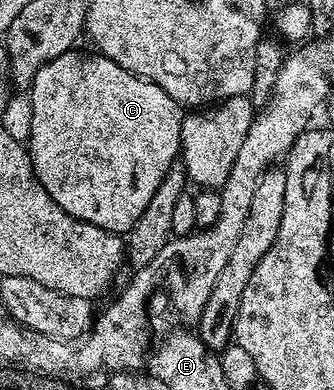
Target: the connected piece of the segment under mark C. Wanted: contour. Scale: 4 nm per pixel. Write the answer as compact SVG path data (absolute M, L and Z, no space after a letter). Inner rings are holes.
M73 49L62 53L62 57L54 57L42 69L38 69L38 77L34 77L30 88L30 98L34 117L30 121L30 137L26 141L28 156L32 159L32 168L36 174L36 179L50 193L50 197L70 217L86 221L90 225L98 225L107 231L117 233L127 233L131 230L139 219L145 218L149 214L148 206L152 203L152 198L160 191L160 186L164 183L164 178L168 175L168 170L172 167L172 162L177 162L180 154L180 138L182 137L182 121L186 114L185 108L180 106L170 93L166 93L158 85L151 83L149 79L140 79L134 73L122 69L114 61L110 61L106 56L99 53L83 55L80 49Z

